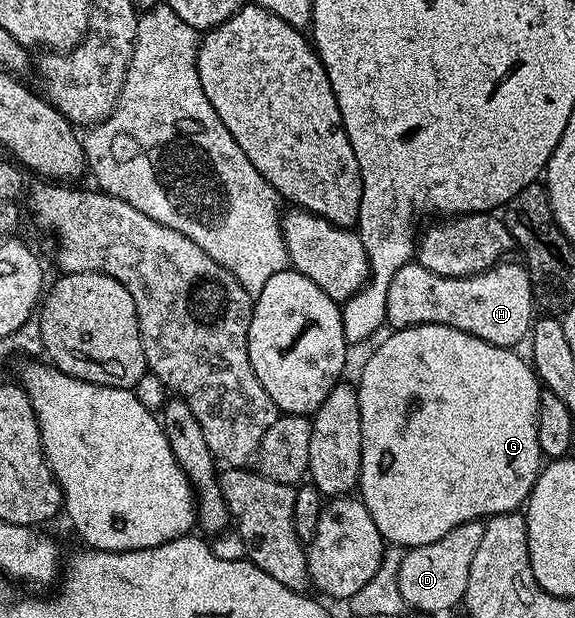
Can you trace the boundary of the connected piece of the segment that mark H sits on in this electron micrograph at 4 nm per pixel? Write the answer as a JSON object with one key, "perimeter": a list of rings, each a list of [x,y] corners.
{"perimeter":[[[415,261],[404,263],[395,273],[395,277],[391,277],[391,285],[387,285],[385,318],[388,326],[400,329],[424,323],[438,323],[439,325],[451,325],[455,329],[463,329],[496,347],[513,349],[518,346],[516,343],[524,344],[535,322],[533,286],[526,267],[520,262],[509,262],[496,263],[489,271],[483,271],[478,275],[468,275],[465,279],[436,275],[423,269],[423,265]]]}

